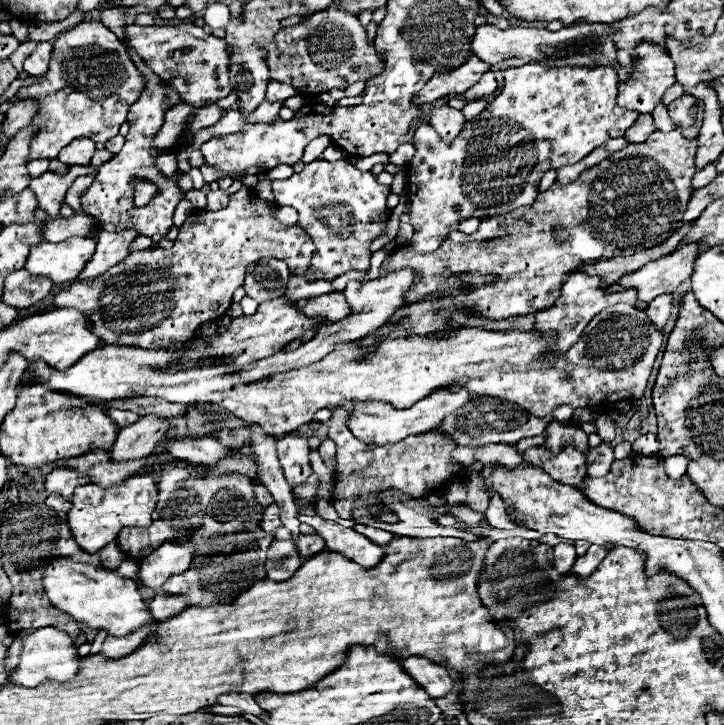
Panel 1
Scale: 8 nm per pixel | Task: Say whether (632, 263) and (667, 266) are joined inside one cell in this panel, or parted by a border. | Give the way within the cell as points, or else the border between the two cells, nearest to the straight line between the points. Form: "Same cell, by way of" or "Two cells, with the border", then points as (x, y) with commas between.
Two cells, with the border (609, 290), (623, 276), (636, 272), (645, 264), (672, 254), (681, 244)

